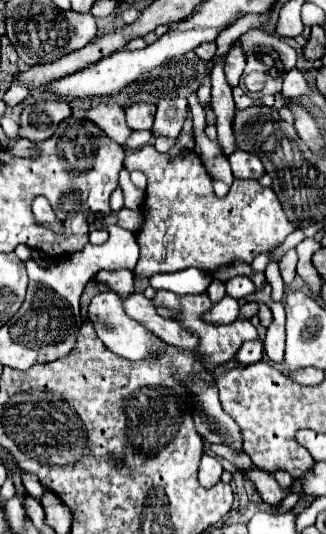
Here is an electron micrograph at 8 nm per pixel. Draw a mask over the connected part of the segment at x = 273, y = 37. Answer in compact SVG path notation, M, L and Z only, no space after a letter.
M261 30L245 32L241 36L241 48L247 56L243 78L247 78L249 72L265 74L265 90L259 90L259 92L245 90L245 92L253 100L265 94L275 96L277 92L281 92L283 76L297 64L297 50L289 46L285 40L281 40L277 34L265 34Z

